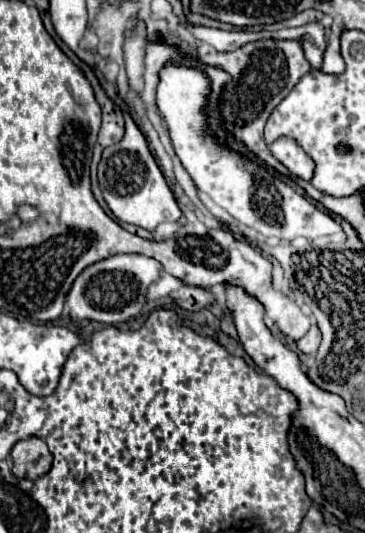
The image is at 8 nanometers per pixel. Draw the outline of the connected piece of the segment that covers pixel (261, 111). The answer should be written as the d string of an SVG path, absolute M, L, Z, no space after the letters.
M258 40L258 42L244 44L234 52L210 50L206 54L200 54L198 60L214 68L224 68L224 72L228 72L232 78L222 90L222 100L224 100L224 104L220 106L222 126L234 136L236 142L242 142L250 152L254 152L268 166L278 170L281 175L294 178L285 166L282 166L276 158L272 158L264 142L262 130L272 110L286 98L286 94L296 86L296 82L306 72L310 72L308 60L302 50L302 42L300 40Z

